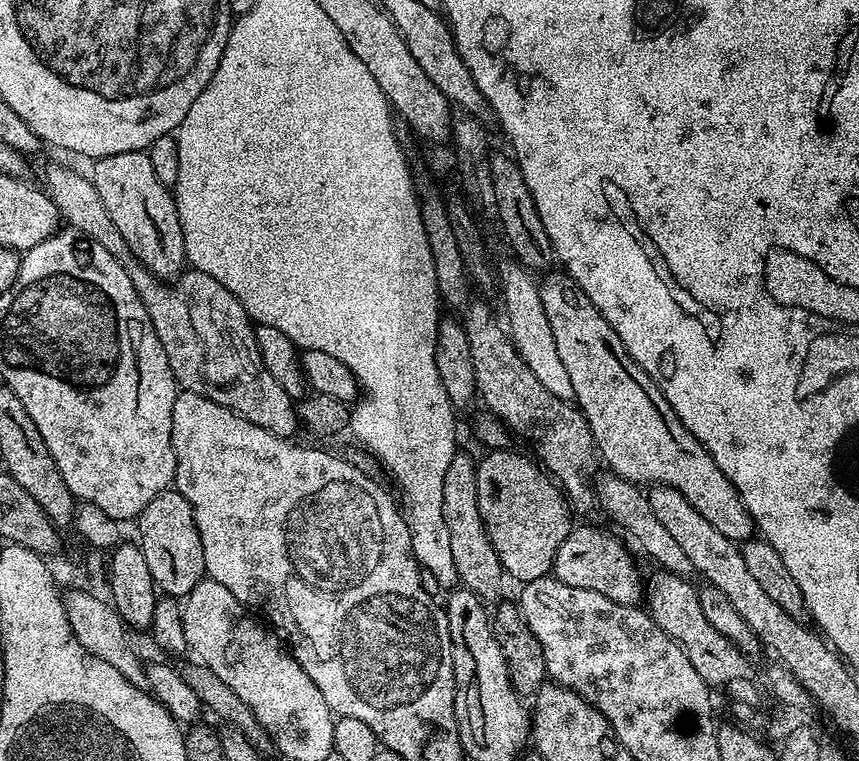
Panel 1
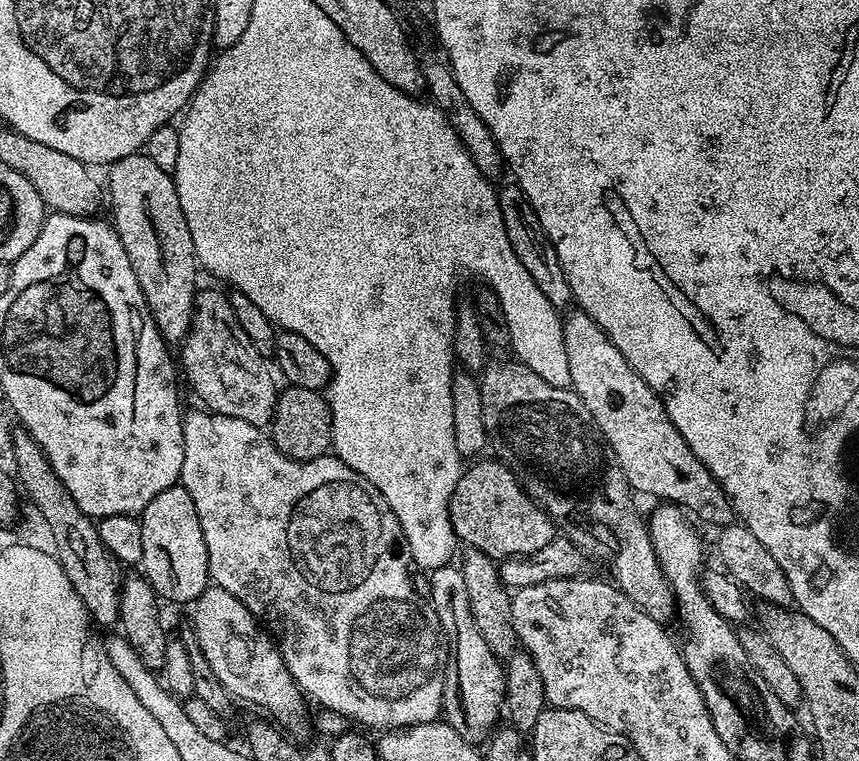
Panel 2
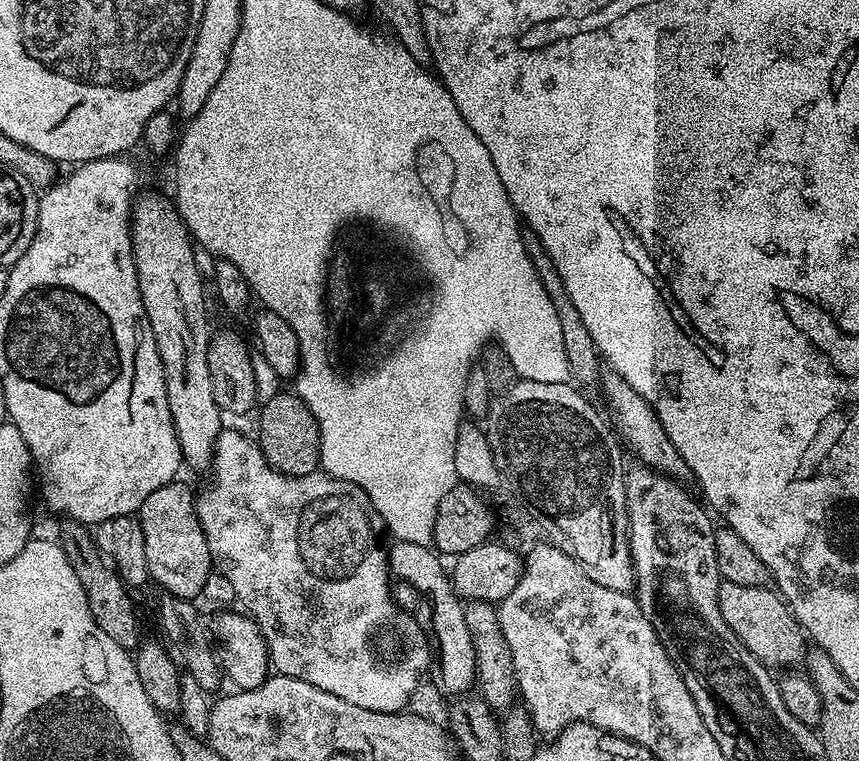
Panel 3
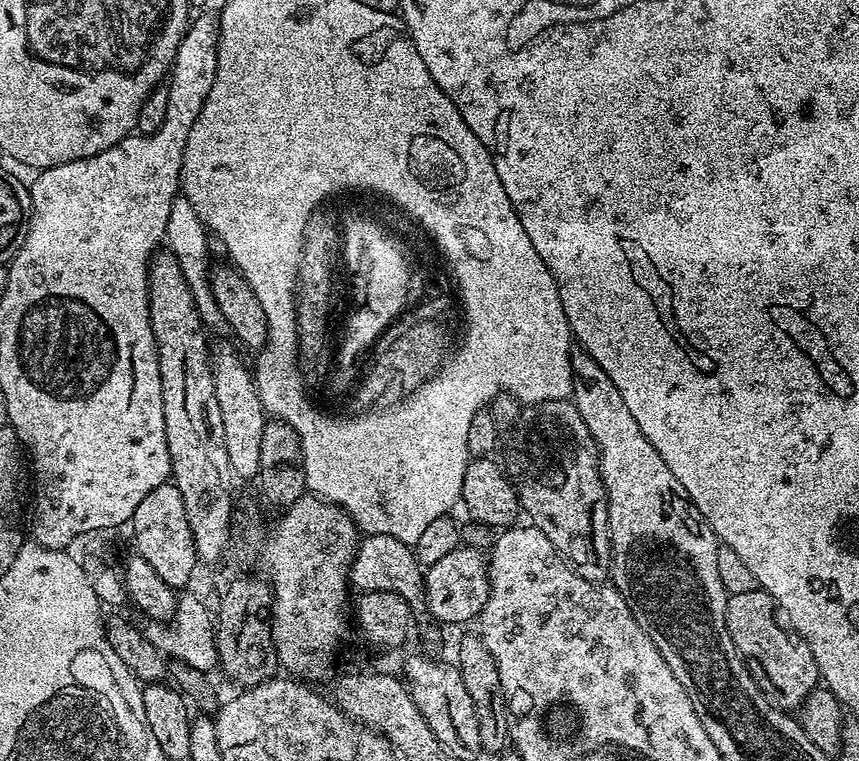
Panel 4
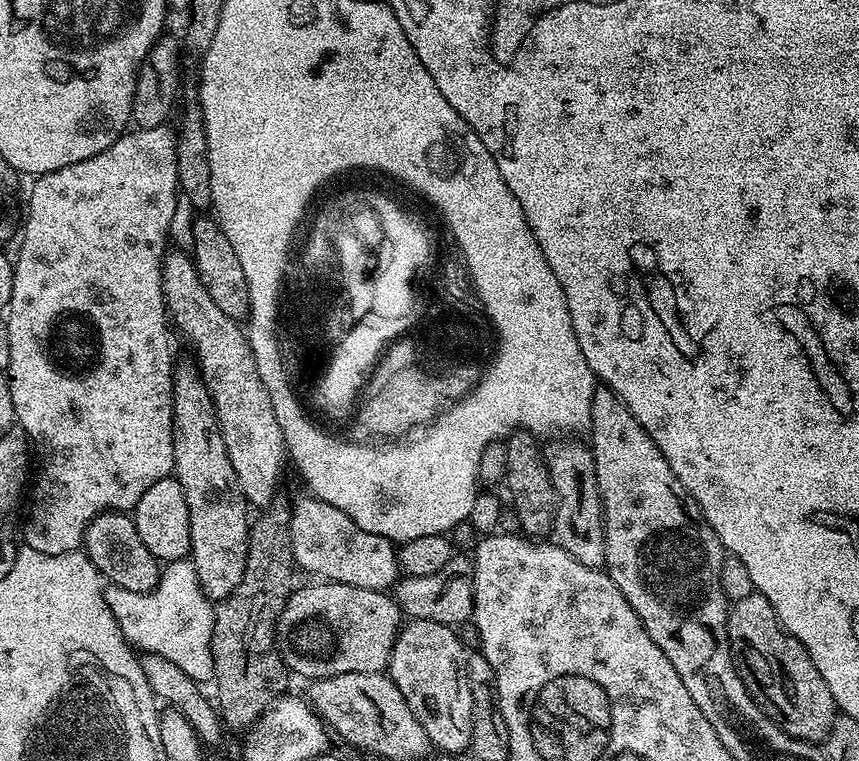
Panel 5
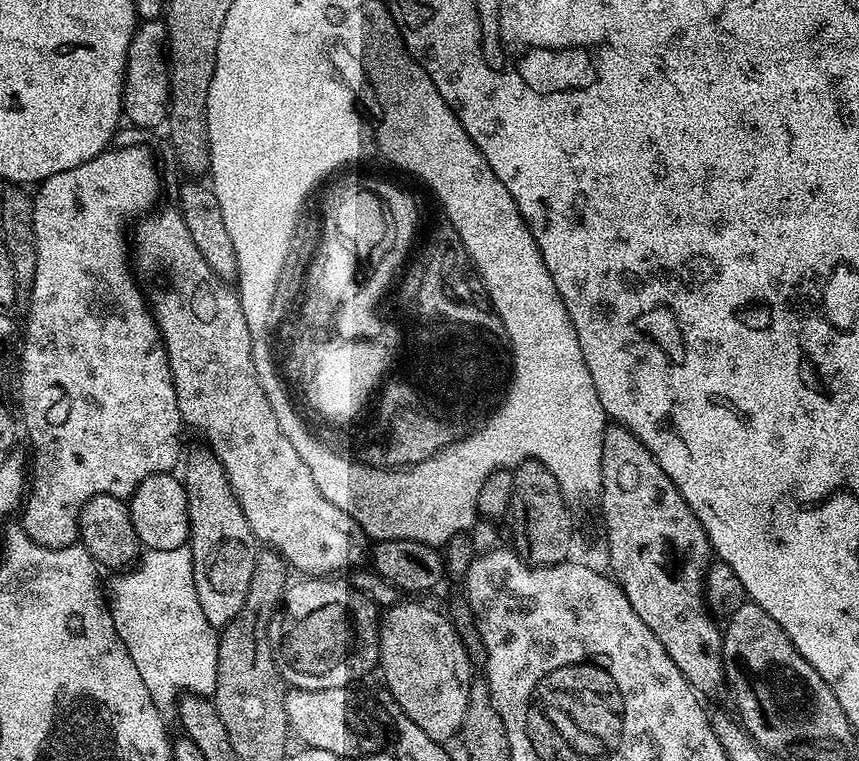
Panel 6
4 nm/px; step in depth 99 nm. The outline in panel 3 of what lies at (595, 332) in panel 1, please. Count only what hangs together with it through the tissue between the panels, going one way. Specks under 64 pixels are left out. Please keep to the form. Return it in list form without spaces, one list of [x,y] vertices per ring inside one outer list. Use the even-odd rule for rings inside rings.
[[[605,375],[602,380],[603,388],[604,400],[612,411],[612,420],[616,423],[621,438],[628,443],[629,450],[640,459],[637,461],[669,478],[687,477],[689,471],[686,462],[682,462],[678,450],[674,450],[674,444],[670,442],[670,438],[666,438],[666,430],[662,430],[662,424],[658,422],[655,410],[620,376]]]

